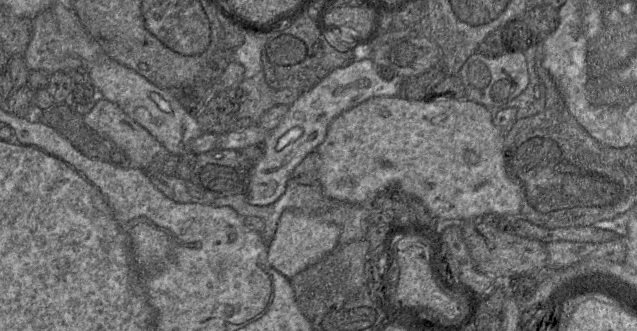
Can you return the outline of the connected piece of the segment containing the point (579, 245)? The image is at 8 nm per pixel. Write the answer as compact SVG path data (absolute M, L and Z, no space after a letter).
M553 241L545 245L548 259L546 271L557 271L566 267L575 265L585 260L593 251L597 249L599 244L590 242L572 242L572 241Z

